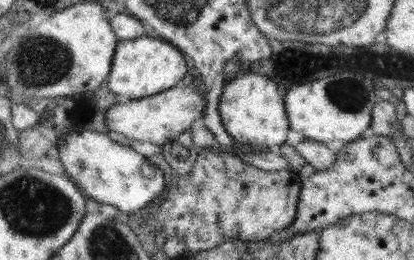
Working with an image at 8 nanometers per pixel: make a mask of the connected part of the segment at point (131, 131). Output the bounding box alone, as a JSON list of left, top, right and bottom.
[104,84,205,146]

